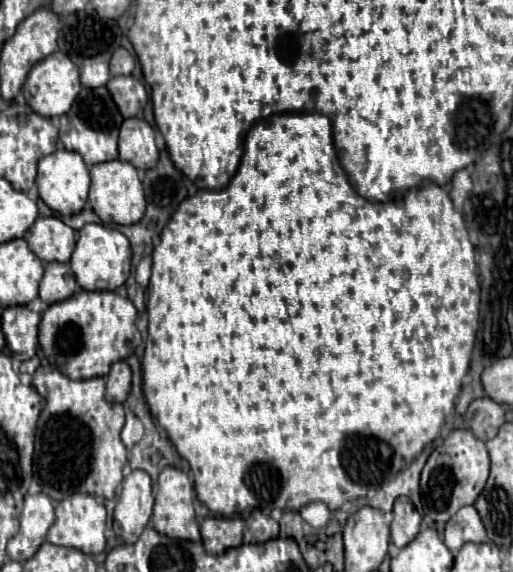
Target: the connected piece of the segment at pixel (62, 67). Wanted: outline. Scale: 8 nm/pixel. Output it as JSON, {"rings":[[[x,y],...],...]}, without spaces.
{"rings":[[[53,52],[51,56],[39,60],[31,72],[27,74],[27,80],[23,84],[23,96],[27,100],[27,104],[45,118],[53,118],[53,116],[63,116],[63,112],[71,110],[71,104],[75,100],[75,96],[81,90],[81,82],[79,82],[79,70],[77,66],[69,60],[67,54],[63,52]]]}

